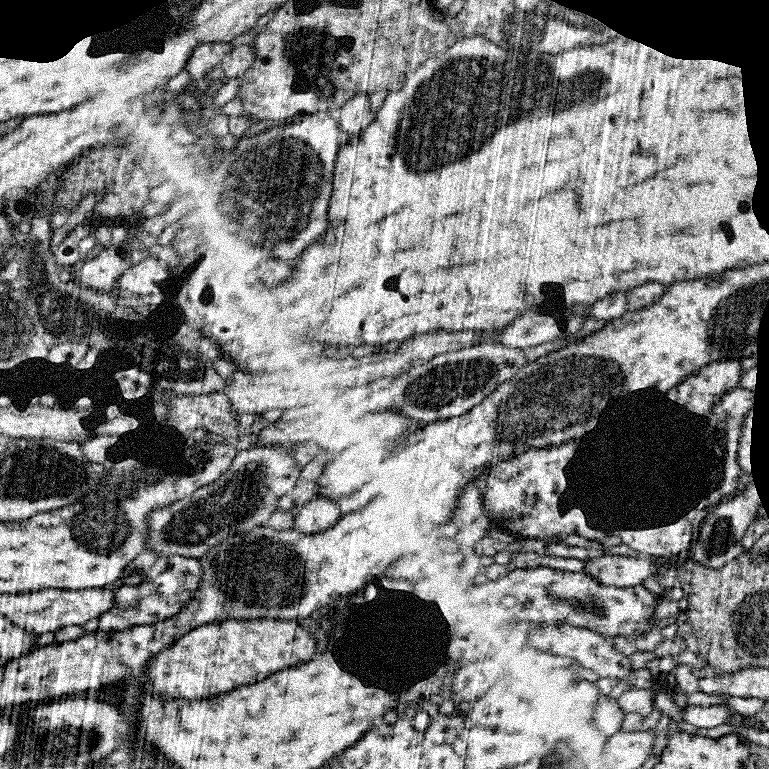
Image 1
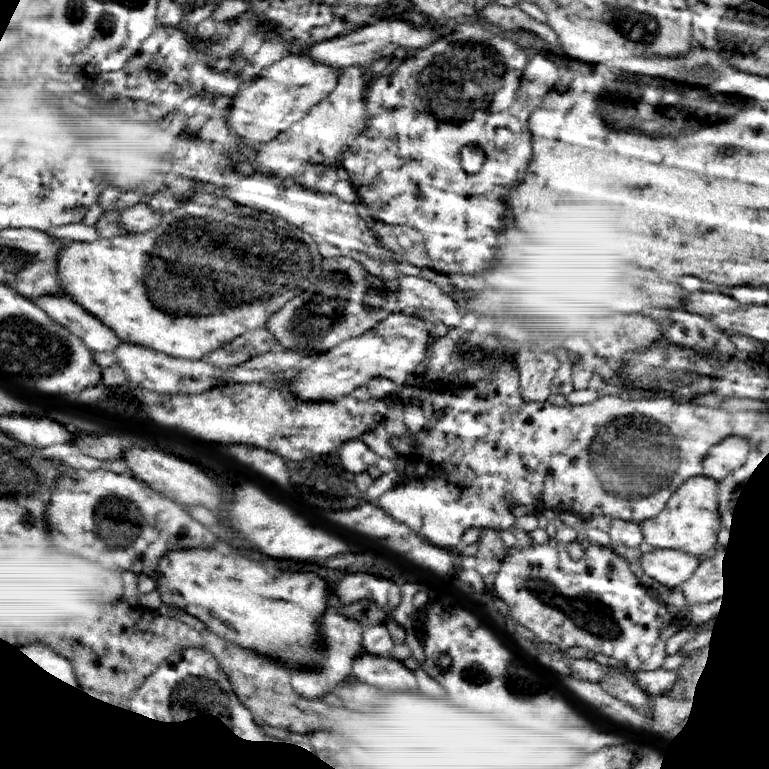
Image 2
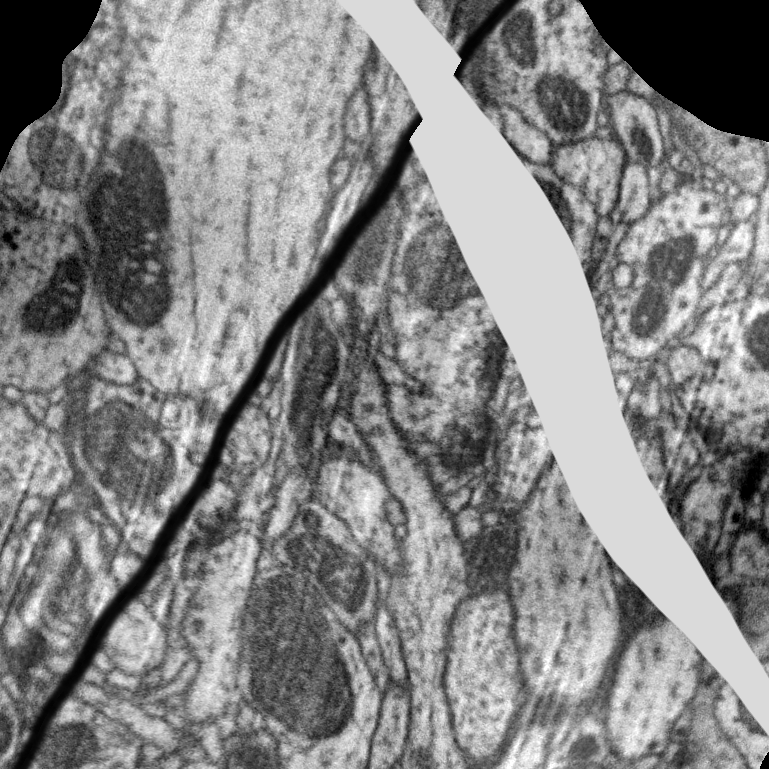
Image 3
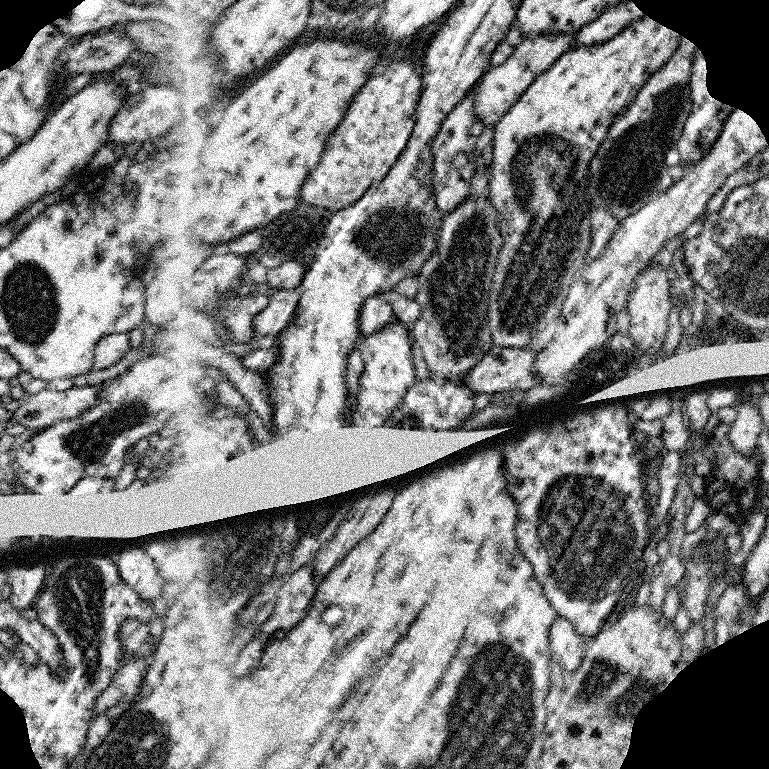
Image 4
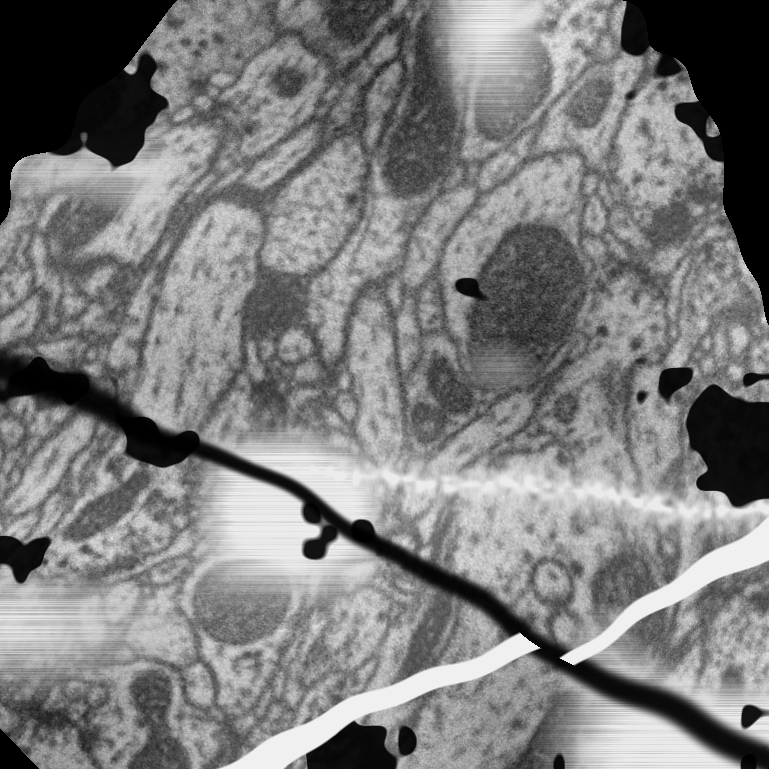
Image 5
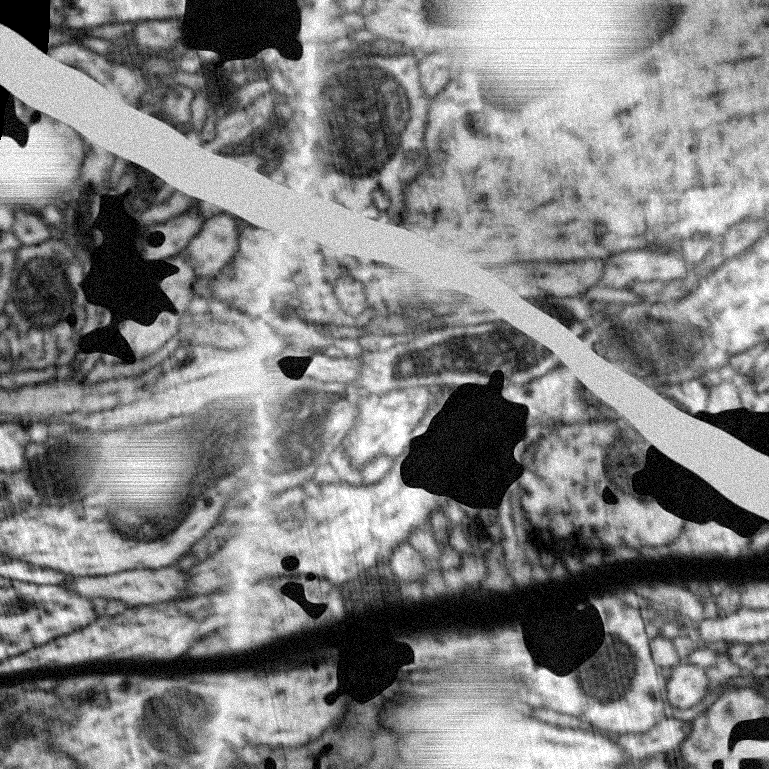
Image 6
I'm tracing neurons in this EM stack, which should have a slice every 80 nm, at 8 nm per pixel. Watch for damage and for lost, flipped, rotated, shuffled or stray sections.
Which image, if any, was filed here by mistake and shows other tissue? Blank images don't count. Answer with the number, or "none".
none

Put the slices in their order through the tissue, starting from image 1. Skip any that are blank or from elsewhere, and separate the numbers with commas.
1, 4, 6, 3, 2, 5

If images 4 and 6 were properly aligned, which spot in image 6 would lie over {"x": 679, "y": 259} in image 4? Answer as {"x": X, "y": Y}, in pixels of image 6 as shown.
{"x": 88, "y": 359}

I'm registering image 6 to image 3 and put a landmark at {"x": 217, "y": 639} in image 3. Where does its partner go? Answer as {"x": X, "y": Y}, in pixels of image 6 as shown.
{"x": 173, "y": 385}

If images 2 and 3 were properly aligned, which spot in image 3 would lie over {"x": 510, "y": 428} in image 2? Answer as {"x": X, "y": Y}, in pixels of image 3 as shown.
{"x": 421, "y": 387}

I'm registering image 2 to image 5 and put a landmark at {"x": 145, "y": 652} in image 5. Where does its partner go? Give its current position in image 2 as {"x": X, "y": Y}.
{"x": 719, "y": 519}

